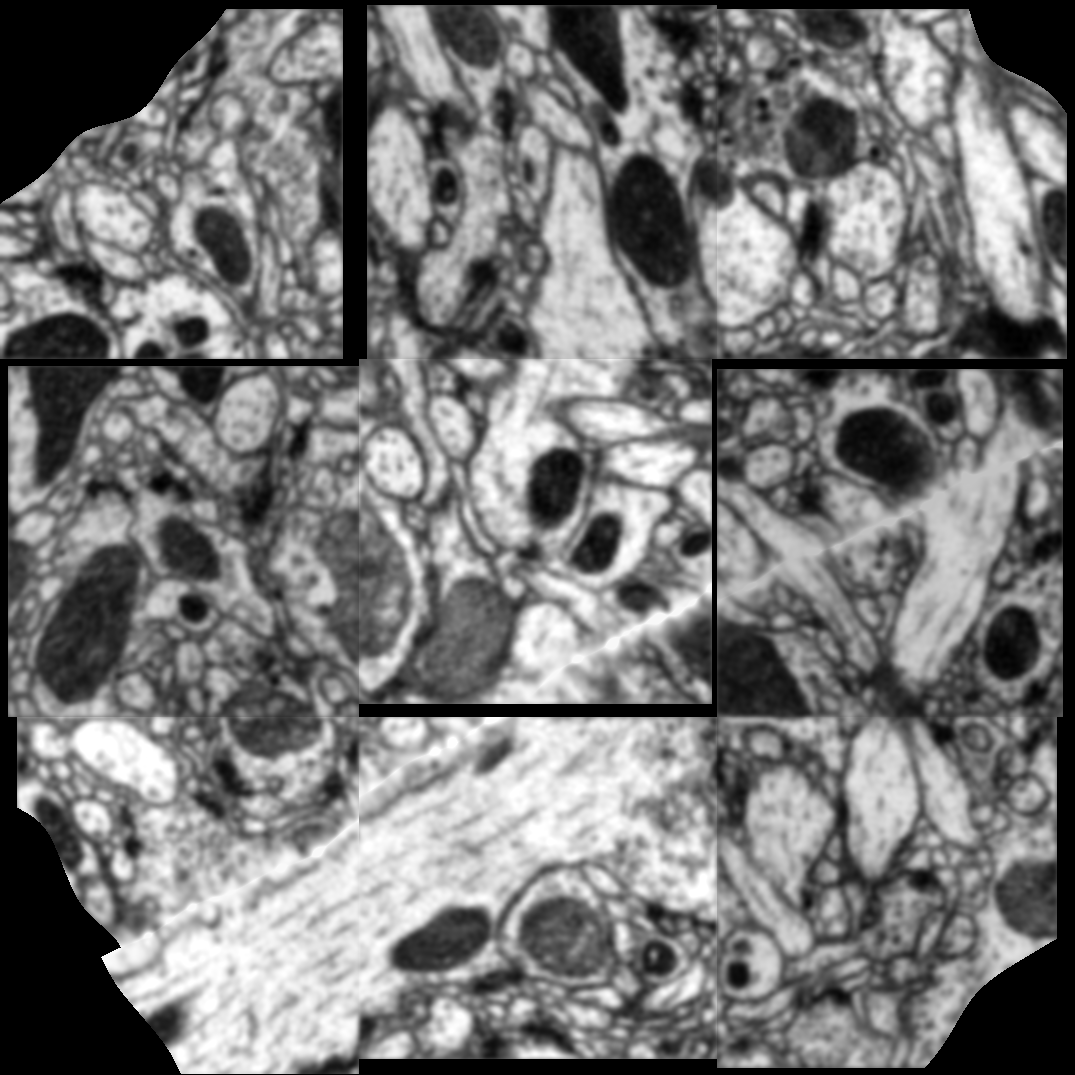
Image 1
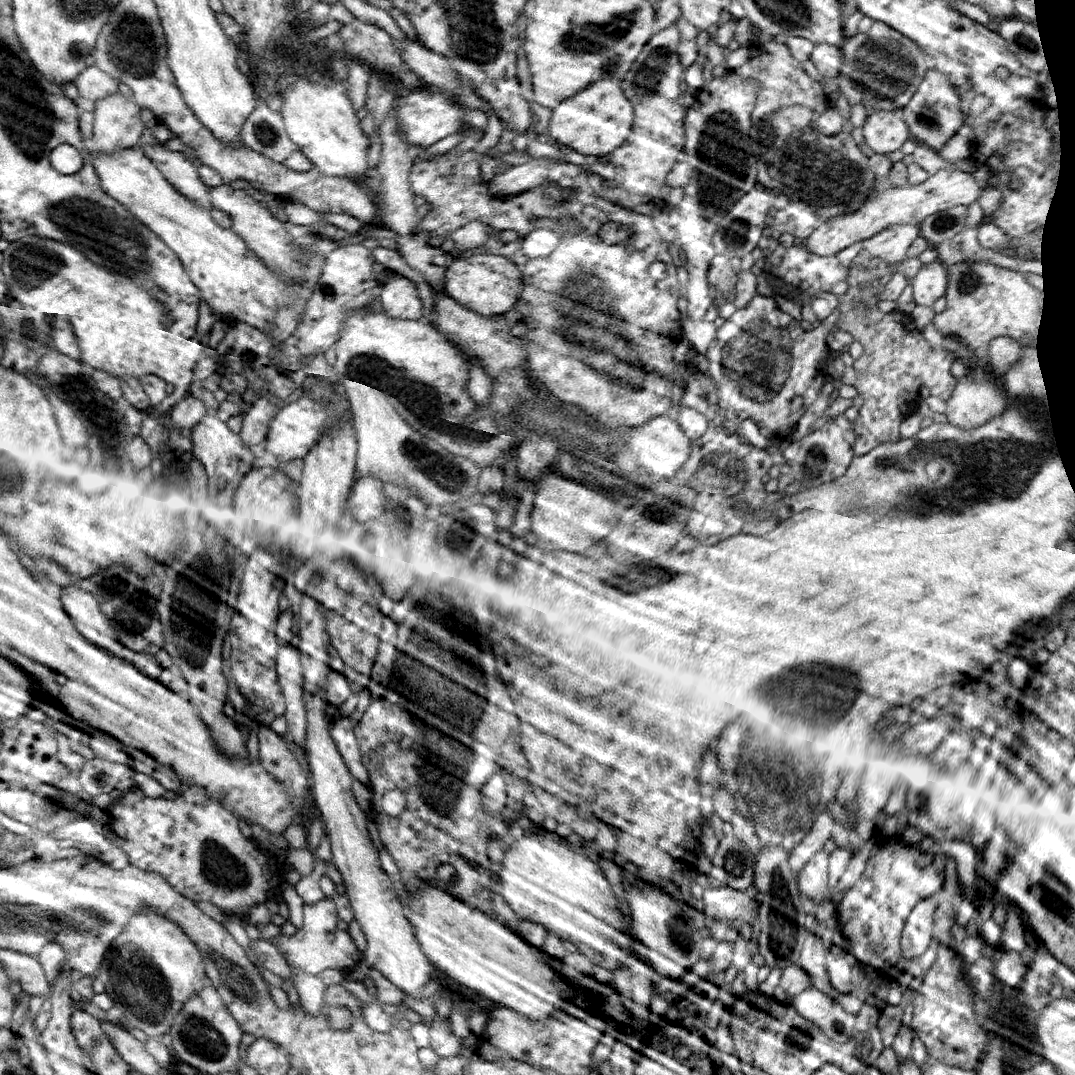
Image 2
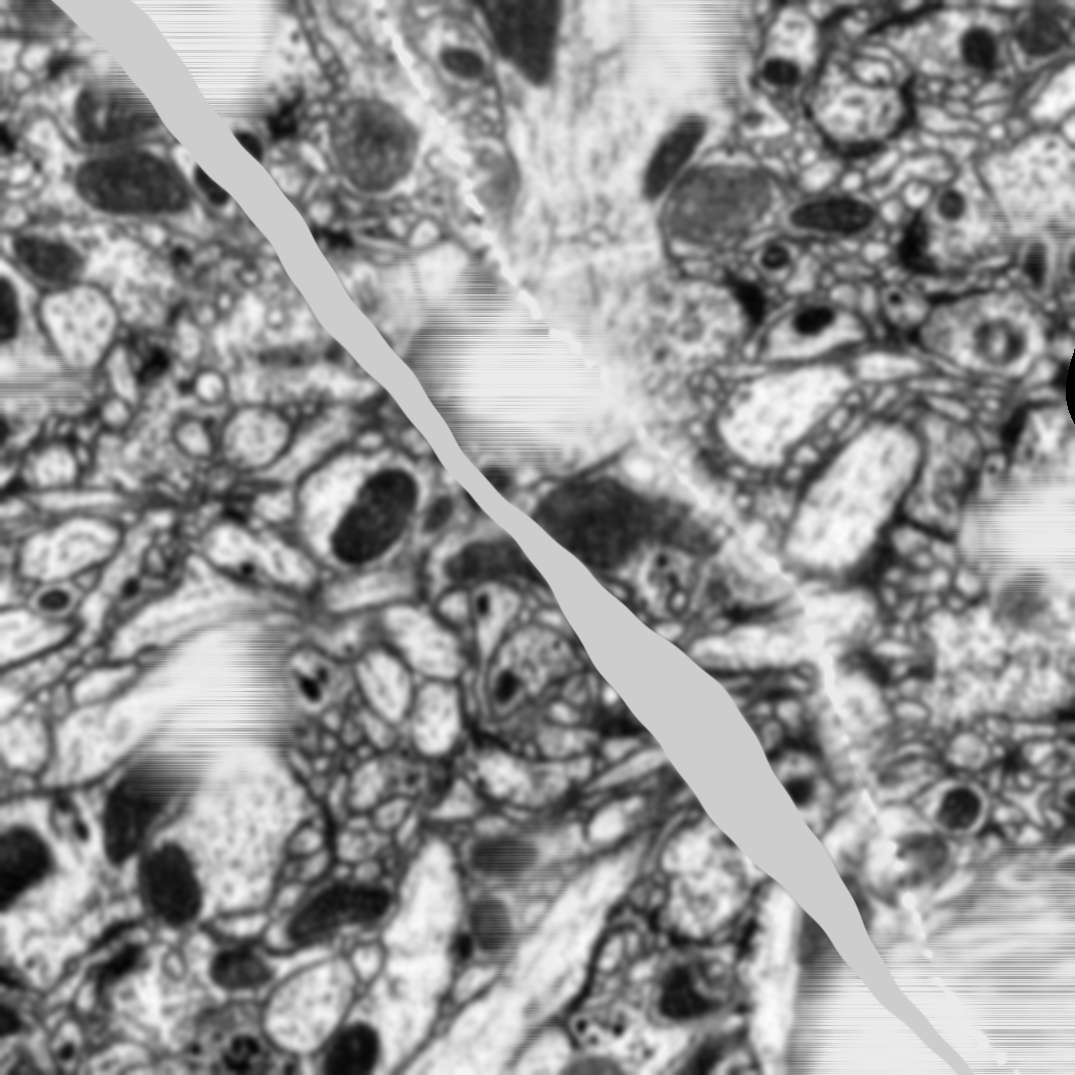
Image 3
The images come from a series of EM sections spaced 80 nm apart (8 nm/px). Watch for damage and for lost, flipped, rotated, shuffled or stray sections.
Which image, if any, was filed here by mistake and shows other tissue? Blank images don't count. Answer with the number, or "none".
none

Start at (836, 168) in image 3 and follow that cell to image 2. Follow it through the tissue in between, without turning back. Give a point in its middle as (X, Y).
(814, 878)

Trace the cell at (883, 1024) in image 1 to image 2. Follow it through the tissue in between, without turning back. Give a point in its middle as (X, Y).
(622, 1060)

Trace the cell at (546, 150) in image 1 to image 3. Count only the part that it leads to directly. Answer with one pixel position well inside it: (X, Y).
(100, 681)

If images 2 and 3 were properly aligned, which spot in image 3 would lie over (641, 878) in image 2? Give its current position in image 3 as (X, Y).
(758, 345)

